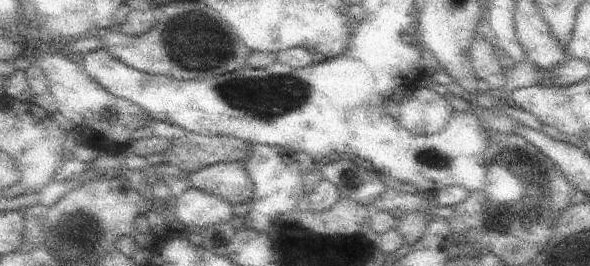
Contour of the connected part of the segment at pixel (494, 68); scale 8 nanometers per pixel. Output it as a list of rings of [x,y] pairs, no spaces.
[[[476,33],[470,45],[470,53],[472,66],[479,80],[489,83],[490,89],[507,85],[505,70],[499,62],[500,56],[497,55],[497,46],[494,42],[489,42]]]

